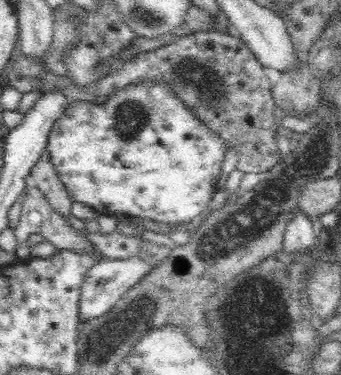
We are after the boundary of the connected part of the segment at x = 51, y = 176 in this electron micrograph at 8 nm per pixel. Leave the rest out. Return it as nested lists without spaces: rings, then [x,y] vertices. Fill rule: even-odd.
[[[44,149],[40,154],[38,161],[31,169],[30,175],[34,178],[39,190],[44,194],[44,197],[50,202],[52,208],[65,218],[70,215],[70,207],[72,207],[72,199],[68,196],[66,186],[62,178],[58,176],[52,160],[50,160],[50,152]]]

